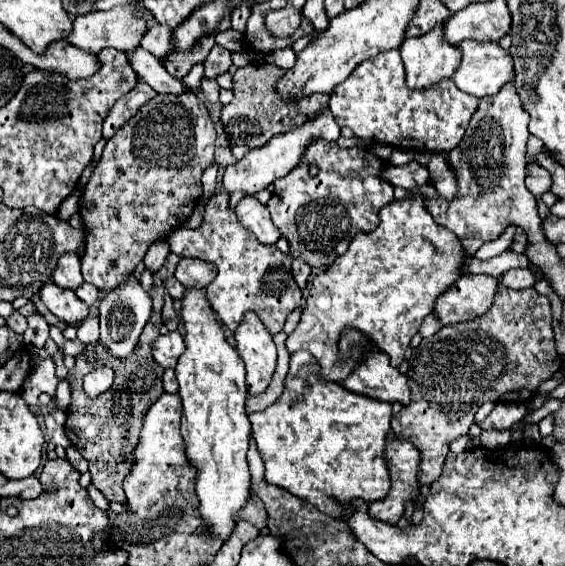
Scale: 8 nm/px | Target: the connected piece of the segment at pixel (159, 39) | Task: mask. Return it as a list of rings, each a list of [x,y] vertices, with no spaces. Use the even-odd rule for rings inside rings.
[[[151,24],[147,36],[143,36],[141,48],[145,48],[147,52],[151,52],[155,58],[161,60],[163,56],[167,56],[175,50],[173,30],[167,28],[165,24]]]

